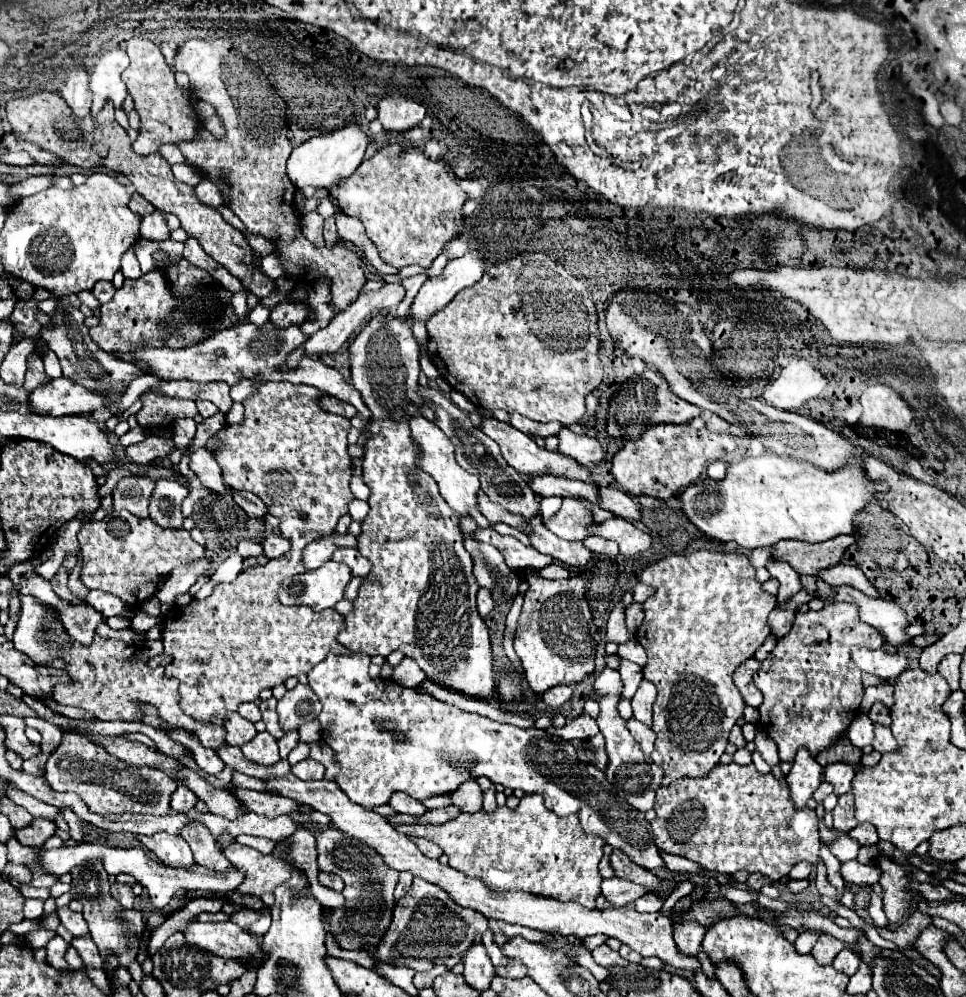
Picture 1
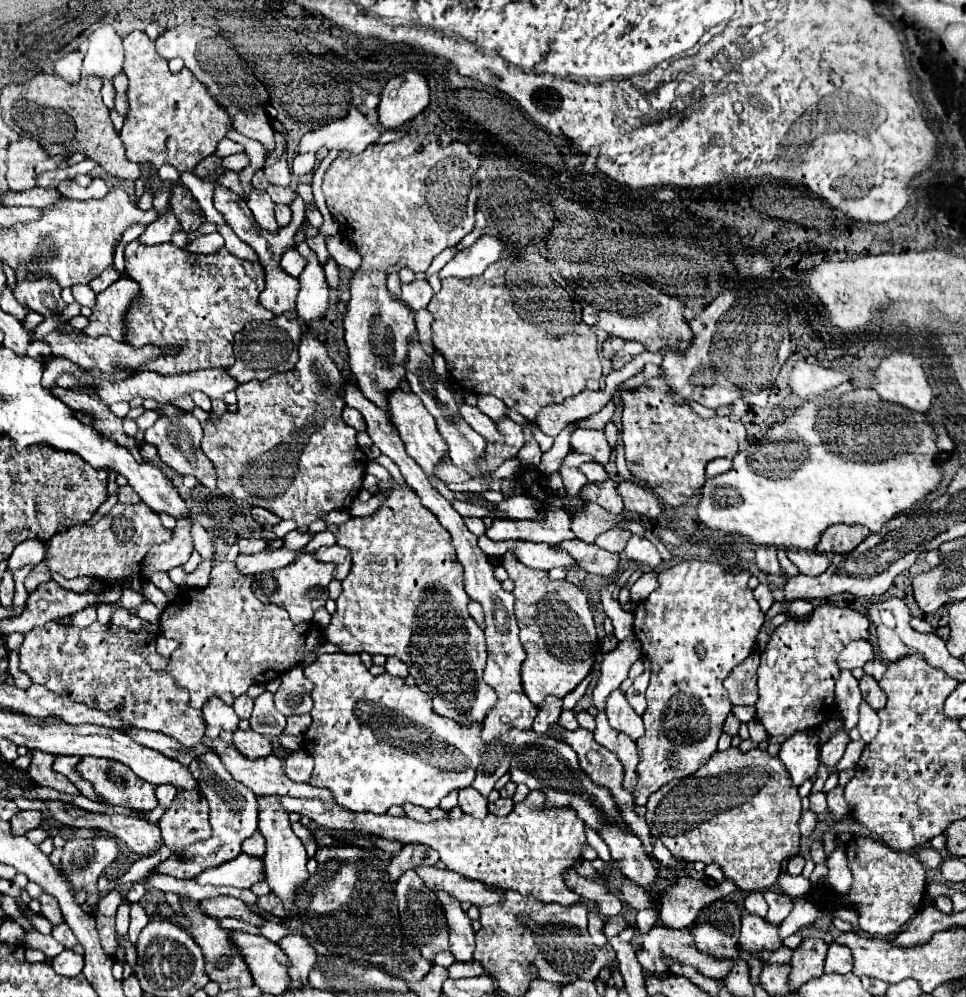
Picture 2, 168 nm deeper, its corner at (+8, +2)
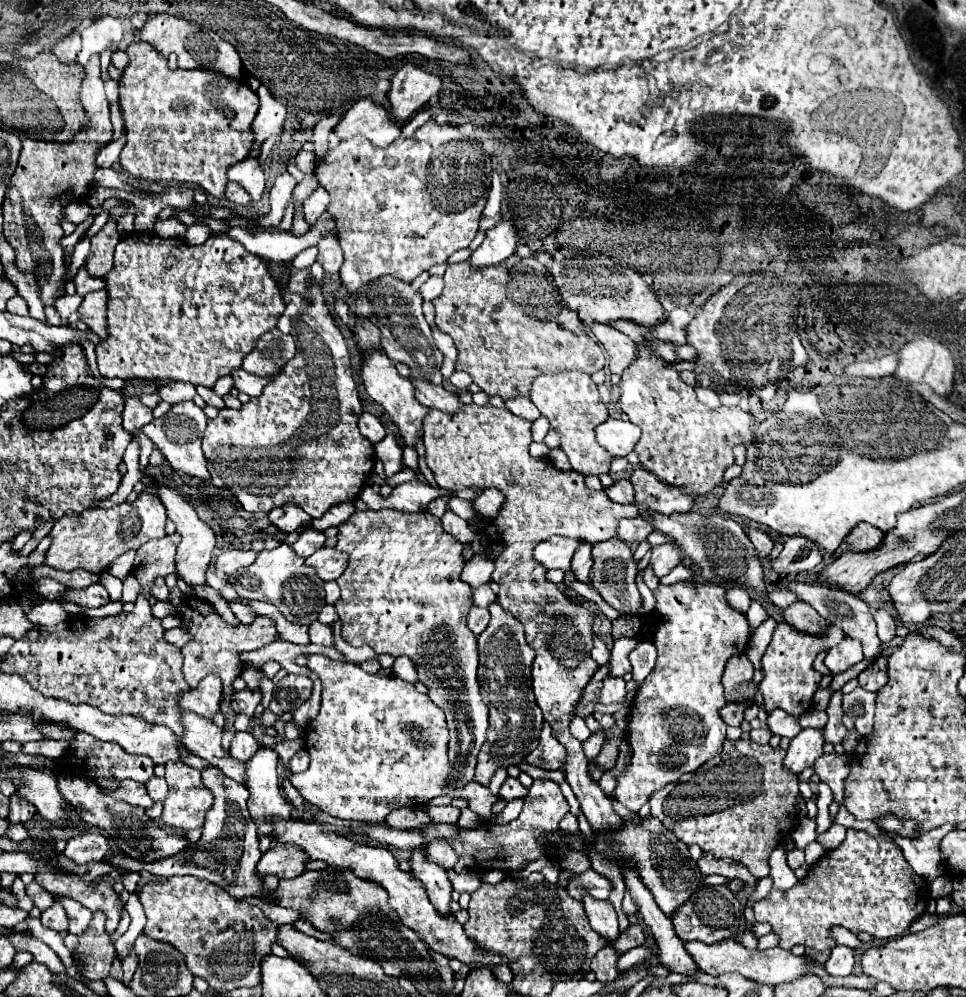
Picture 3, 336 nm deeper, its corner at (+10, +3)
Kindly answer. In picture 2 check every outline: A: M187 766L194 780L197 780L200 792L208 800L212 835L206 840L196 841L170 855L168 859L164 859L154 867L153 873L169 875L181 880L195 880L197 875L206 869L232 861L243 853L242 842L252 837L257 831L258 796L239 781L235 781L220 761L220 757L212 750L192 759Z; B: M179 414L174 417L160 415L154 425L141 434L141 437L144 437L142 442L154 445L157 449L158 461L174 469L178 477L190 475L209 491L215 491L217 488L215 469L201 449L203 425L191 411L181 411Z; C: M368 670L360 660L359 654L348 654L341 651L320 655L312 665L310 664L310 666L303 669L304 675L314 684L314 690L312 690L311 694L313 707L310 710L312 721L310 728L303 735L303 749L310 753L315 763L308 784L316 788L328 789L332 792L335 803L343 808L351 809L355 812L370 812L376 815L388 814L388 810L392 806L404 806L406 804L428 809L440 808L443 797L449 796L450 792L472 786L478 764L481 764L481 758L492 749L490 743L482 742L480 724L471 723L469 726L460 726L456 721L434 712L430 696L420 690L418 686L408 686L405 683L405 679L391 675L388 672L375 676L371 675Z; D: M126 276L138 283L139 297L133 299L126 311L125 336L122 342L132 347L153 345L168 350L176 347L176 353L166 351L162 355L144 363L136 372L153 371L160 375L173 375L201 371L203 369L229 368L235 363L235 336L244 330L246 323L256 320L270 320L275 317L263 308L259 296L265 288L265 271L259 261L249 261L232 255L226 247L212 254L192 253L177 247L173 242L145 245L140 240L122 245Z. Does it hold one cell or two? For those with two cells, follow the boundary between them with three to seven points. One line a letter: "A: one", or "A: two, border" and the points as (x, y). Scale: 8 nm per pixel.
A: one
B: one
C: one
D: one

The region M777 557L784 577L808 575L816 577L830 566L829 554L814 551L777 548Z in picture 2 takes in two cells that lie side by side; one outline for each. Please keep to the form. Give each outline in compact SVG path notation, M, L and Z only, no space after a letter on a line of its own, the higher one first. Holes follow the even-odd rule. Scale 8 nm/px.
M777 548L777 557L780 568L783 569L784 577L797 577L797 575L800 574L800 571L798 571L798 568L788 559L787 549L785 548Z
M787 549L787 556L801 575L816 577L830 566L829 554L814 551Z

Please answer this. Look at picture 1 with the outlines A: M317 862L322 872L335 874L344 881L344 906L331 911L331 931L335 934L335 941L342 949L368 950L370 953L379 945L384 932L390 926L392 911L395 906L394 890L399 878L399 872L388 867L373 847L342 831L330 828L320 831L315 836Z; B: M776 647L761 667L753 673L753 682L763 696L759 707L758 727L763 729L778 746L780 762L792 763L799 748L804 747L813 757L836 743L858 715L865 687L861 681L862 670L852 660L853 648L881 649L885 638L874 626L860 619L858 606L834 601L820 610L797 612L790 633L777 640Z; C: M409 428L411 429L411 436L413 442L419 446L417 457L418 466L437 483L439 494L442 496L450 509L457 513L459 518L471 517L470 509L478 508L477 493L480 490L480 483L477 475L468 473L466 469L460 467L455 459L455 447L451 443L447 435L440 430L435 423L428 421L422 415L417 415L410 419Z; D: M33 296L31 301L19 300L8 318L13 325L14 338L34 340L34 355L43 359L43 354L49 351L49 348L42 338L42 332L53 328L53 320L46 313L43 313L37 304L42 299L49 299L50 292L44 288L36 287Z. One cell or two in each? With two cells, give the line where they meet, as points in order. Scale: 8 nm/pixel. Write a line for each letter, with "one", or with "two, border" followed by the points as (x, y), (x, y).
A: one
B: one
C: one
D: one

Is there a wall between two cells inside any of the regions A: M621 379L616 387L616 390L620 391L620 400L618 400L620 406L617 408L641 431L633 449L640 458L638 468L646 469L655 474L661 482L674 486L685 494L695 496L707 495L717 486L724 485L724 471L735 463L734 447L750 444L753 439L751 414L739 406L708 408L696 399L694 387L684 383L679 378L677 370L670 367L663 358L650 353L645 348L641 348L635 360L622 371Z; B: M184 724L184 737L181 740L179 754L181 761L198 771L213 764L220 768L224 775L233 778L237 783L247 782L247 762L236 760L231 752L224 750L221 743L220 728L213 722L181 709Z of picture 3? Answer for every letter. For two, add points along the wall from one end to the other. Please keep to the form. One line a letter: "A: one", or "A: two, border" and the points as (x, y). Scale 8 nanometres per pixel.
A: one
B: two, border (182, 746), (187, 747), (209, 763)

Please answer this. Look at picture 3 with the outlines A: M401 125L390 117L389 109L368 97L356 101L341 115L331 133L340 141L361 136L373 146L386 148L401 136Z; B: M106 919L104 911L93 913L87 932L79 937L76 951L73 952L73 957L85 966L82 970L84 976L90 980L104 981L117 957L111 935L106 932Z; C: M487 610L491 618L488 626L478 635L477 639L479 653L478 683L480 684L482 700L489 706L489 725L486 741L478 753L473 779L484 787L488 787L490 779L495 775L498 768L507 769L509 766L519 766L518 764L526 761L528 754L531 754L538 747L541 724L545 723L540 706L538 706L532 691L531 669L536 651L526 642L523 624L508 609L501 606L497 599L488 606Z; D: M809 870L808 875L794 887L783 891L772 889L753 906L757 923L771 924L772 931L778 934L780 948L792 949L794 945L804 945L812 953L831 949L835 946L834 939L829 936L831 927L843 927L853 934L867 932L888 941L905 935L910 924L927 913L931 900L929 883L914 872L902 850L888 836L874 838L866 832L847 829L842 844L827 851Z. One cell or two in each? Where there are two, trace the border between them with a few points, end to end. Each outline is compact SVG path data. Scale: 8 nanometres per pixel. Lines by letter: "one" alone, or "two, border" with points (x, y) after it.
A: one
B: one
C: one
D: one

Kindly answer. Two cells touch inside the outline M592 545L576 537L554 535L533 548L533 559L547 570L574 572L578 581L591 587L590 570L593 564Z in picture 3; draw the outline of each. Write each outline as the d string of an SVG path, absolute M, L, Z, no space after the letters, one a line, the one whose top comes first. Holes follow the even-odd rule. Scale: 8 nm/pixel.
M554 535L533 548L533 559L547 570L559 569L567 573L573 571L578 544L579 539L576 537Z
M579 540L578 547L575 551L575 562L573 563L573 572L578 581L586 583L591 587L590 583L590 570L593 564L591 555L592 545L584 540Z

